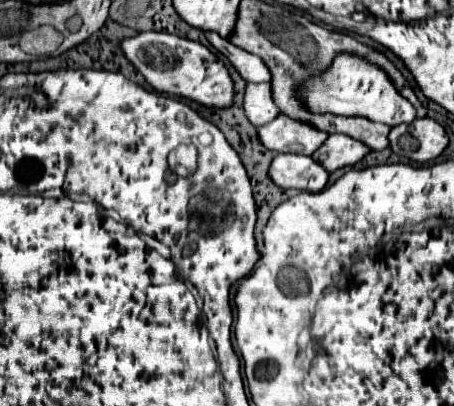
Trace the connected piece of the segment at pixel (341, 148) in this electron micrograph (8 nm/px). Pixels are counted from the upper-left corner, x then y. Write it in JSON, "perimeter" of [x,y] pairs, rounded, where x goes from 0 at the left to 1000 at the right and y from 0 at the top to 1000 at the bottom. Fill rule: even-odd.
{"perimeter":[[[736,330],[718,345],[718,355],[709,355],[687,379],[687,389],[700,394],[722,424],[736,424],[744,414],[784,404],[811,374],[815,374],[815,365],[806,365],[806,355],[789,355],[789,345],[771,345],[771,335]]]}

